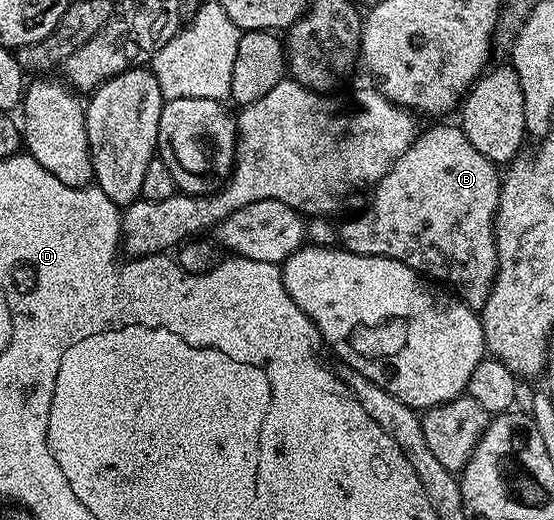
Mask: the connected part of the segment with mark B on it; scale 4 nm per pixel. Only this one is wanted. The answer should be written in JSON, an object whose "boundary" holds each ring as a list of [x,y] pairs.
{"boundary":[[[458,125],[435,126],[424,134],[422,131],[415,143],[388,168],[382,180],[373,187],[367,211],[356,218],[348,217],[348,222],[338,227],[339,246],[361,256],[385,256],[397,260],[424,278],[442,284],[469,309],[482,311],[497,272],[495,213],[500,185],[500,167],[473,148],[469,136],[465,136]]]}

